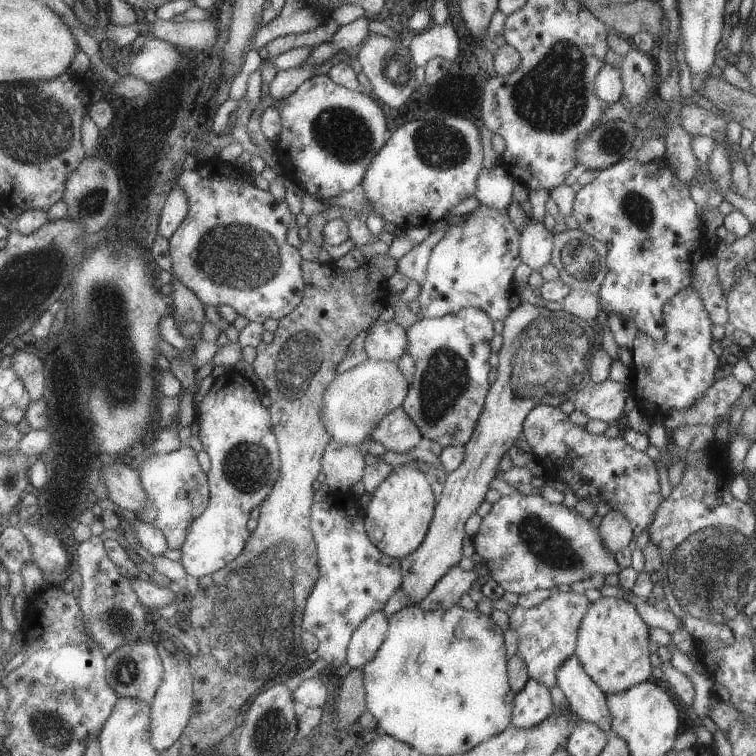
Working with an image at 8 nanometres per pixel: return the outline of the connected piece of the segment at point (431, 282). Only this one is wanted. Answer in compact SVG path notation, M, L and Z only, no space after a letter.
M479 204L454 225L447 225L445 234L431 248L425 282L416 300L419 310L425 318L441 318L471 306L483 310L493 322L505 320L510 313L513 270L520 262L519 233L506 211Z

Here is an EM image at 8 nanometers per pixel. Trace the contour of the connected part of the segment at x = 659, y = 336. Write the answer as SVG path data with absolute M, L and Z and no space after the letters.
M623 158L599 171L592 182L577 190L574 194L572 215L579 224L579 230L607 247L607 272L598 292L600 309L605 316L613 312L623 320L633 322L637 332L643 332L655 342L661 342L665 338L662 306L678 290L691 284L691 266L704 250L699 230L702 222L698 218L696 204L689 196L688 185L676 178L664 158L645 164L637 159Z

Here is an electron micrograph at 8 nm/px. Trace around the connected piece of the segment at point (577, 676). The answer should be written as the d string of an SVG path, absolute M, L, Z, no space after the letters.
M571 654L563 660L563 664L555 672L555 684L563 692L569 708L575 712L580 721L589 721L603 730L609 738L613 735L611 722L609 722L609 710L605 704L605 694L591 680L578 658Z

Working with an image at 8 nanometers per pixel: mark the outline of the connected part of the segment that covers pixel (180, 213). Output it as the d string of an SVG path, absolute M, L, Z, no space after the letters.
M173 183L171 190L165 196L156 234L168 239L187 216L187 211L188 202L185 192L179 188L179 184Z

